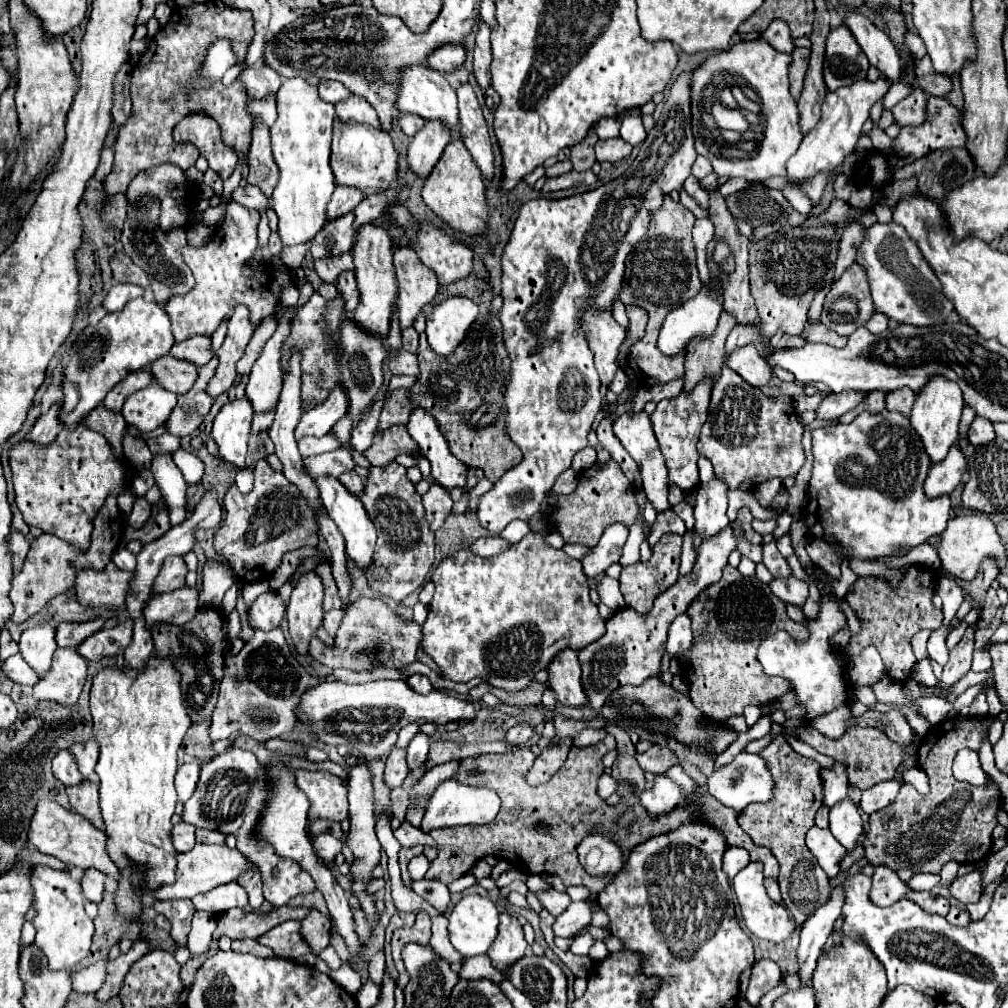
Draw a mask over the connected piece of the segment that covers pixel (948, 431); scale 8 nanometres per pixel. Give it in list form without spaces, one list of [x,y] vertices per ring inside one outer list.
[[[929,377],[929,381],[925,383],[925,389],[917,393],[915,405],[911,411],[911,425],[917,431],[917,435],[921,437],[925,451],[933,463],[945,459],[949,447],[957,441],[957,429],[961,421],[963,403],[965,401],[961,401],[961,389],[957,389],[953,381],[945,381],[943,377]]]

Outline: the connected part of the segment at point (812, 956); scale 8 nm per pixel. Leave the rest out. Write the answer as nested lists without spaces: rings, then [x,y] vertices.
[[[833,889],[829,901],[821,905],[821,909],[815,909],[815,913],[805,921],[801,929],[801,943],[797,949],[799,975],[803,983],[811,979],[811,973],[815,971],[817,965],[817,957],[821,955],[823,945],[833,931],[833,923],[837,917],[841,917],[843,903],[845,897],[841,897],[841,889]]]

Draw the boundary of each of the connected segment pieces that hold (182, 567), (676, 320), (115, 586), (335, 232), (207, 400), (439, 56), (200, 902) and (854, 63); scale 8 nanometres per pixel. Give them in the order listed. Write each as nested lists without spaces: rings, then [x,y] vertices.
[[[167,557],[155,579],[153,593],[163,593],[163,591],[173,591],[183,587],[185,575],[187,575],[187,565],[183,557]]]
[[[699,291],[693,299],[673,309],[661,327],[657,347],[665,355],[675,355],[687,347],[687,343],[697,335],[711,335],[717,327],[721,313],[721,301],[709,291]]]
[[[109,563],[101,573],[81,571],[77,575],[77,599],[85,605],[119,605],[123,607],[131,573]]]
[[[345,213],[329,223],[323,225],[321,233],[313,237],[311,241],[311,255],[313,257],[335,257],[335,255],[345,255],[351,253],[353,249],[353,213]]]
[[[213,357],[207,365],[203,365],[199,369],[199,377],[197,377],[197,383],[185,393],[179,397],[179,403],[177,407],[173,409],[171,417],[167,419],[167,429],[179,437],[185,437],[185,435],[191,435],[195,433],[205,415],[209,413],[211,405],[213,405],[213,399],[207,395],[207,385],[209,385],[209,379],[213,377],[215,373],[215,367],[217,367],[217,357]]]
[[[443,45],[429,55],[429,65],[439,73],[453,73],[465,65],[465,49],[461,45]]]
[[[227,883],[221,887],[215,887],[207,893],[199,893],[193,897],[193,905],[197,911],[209,911],[209,913],[219,913],[227,909],[245,909],[249,905],[247,893],[239,883]]]
[[[841,25],[833,29],[827,37],[827,53],[823,63],[823,79],[829,91],[835,91],[843,85],[851,85],[867,75],[869,61],[851,31]]]

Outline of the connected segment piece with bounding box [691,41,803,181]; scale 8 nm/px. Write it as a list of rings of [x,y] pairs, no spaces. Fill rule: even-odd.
[[[741,41],[735,43],[731,49],[721,51],[713,57],[709,57],[693,75],[693,85],[691,85],[691,95],[693,95],[693,133],[695,133],[695,149],[699,155],[707,157],[713,163],[713,171],[717,175],[727,175],[727,177],[743,177],[749,181],[761,181],[761,179],[771,179],[771,177],[785,177],[785,165],[789,157],[797,151],[799,143],[803,141],[803,131],[799,127],[799,109],[797,103],[789,91],[789,77],[787,77],[787,67],[791,63],[791,55],[775,51],[771,45],[765,41]],[[721,73],[731,73],[737,77],[743,77],[753,91],[761,97],[761,111],[765,115],[765,133],[759,143],[757,155],[749,159],[727,159],[721,157],[719,147],[713,133],[703,131],[703,99],[705,99],[705,87],[715,83],[715,77]]]

